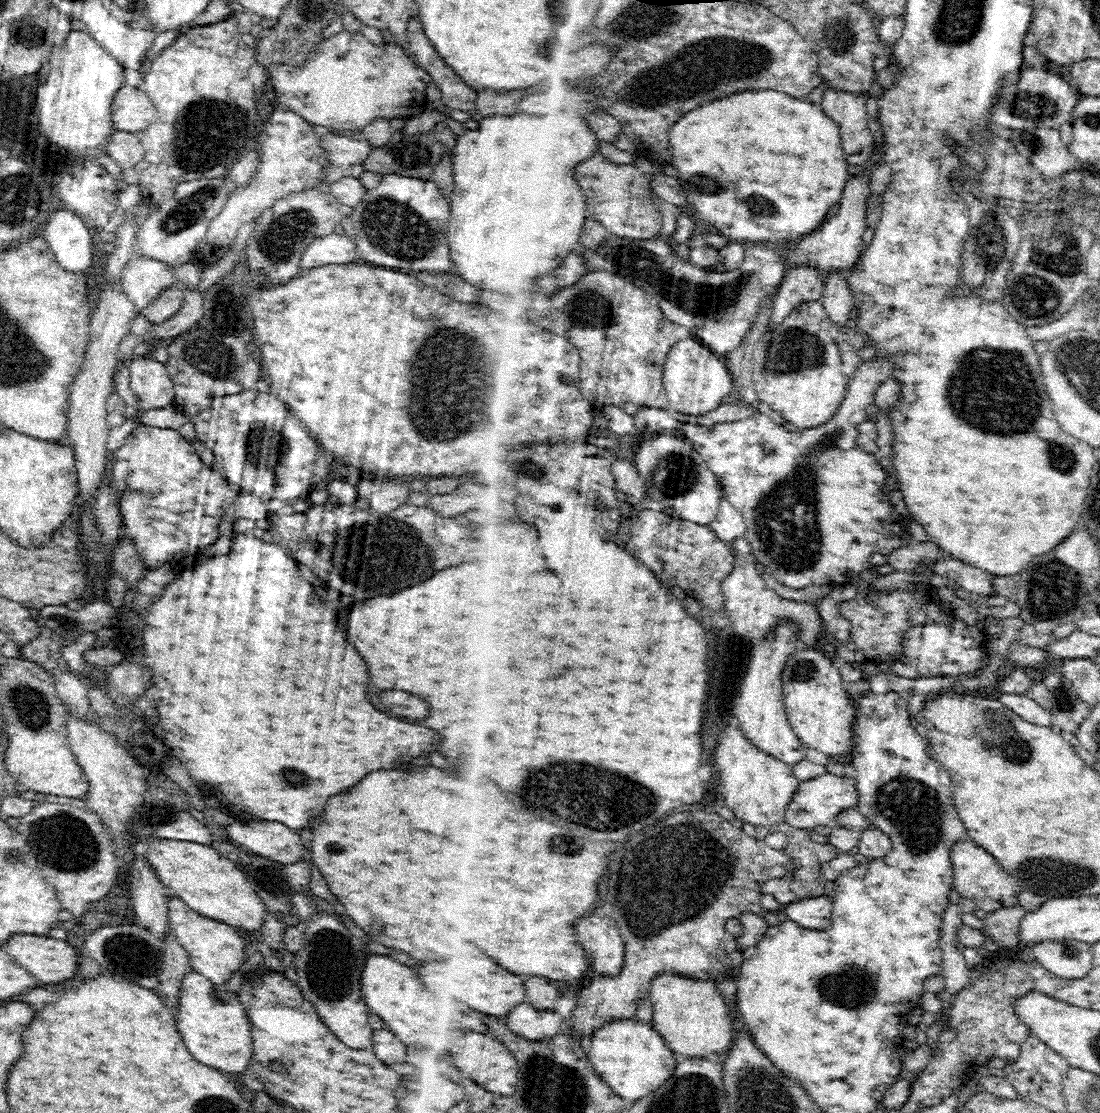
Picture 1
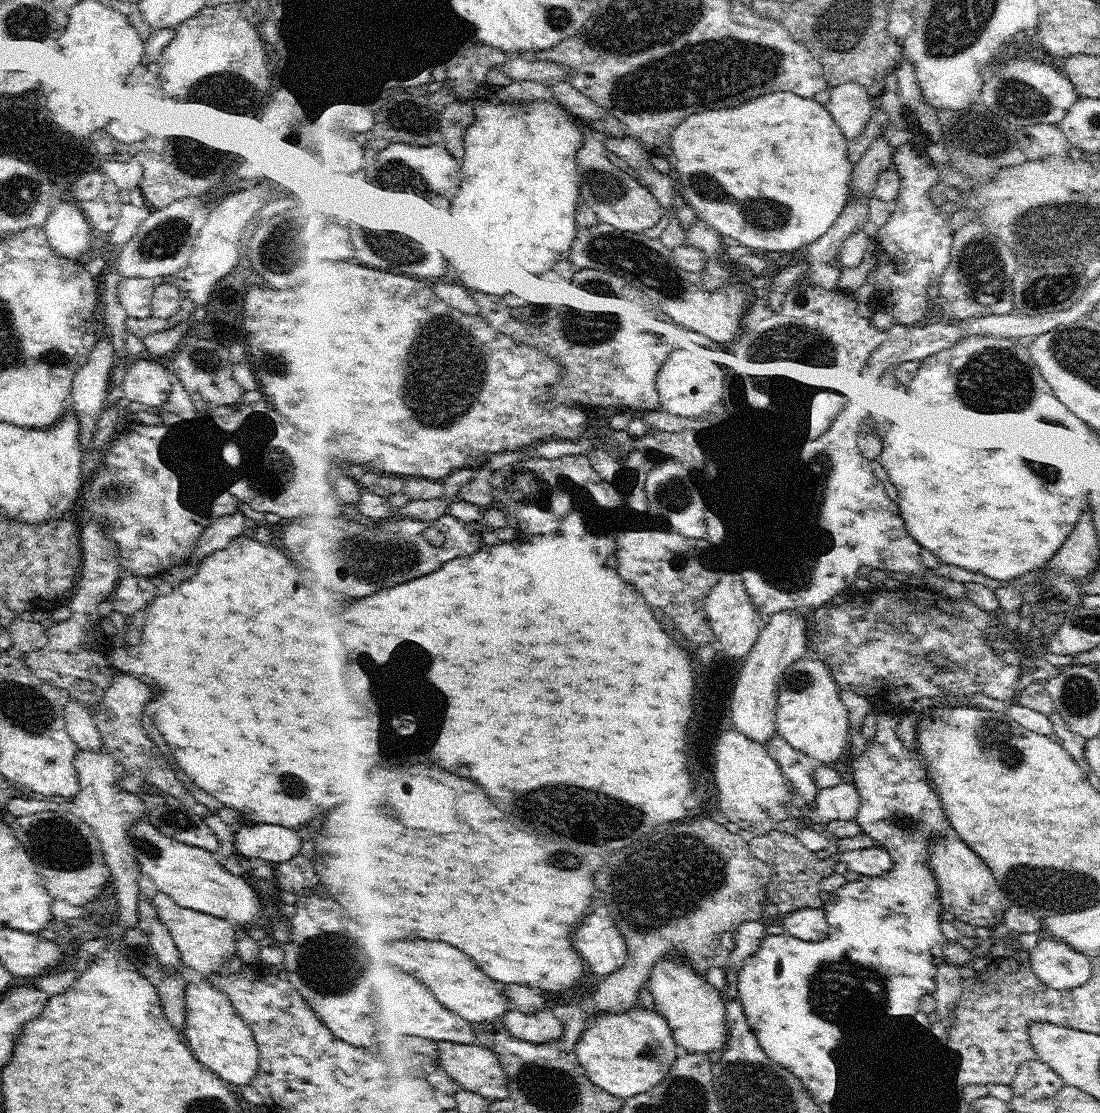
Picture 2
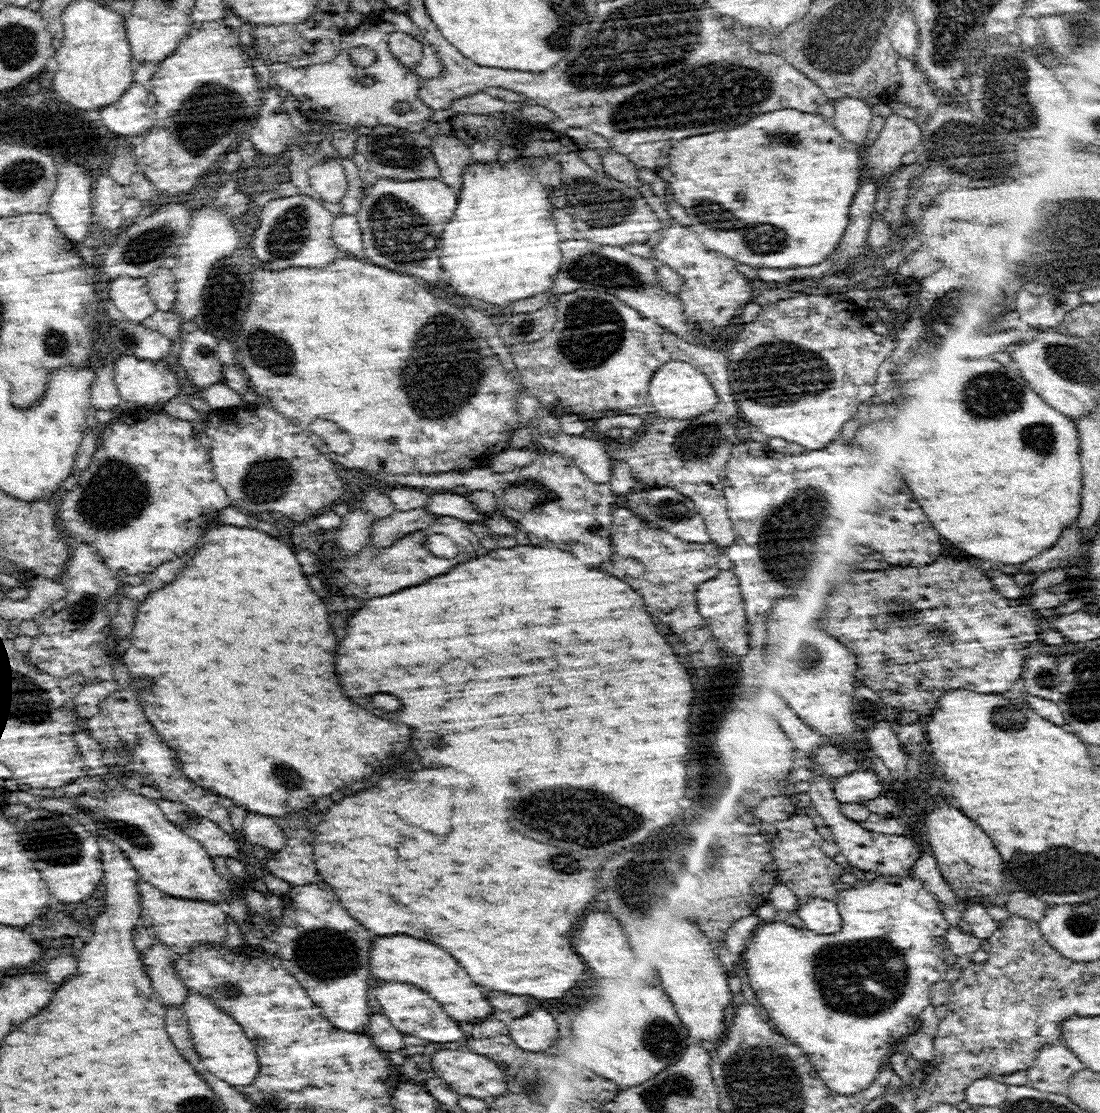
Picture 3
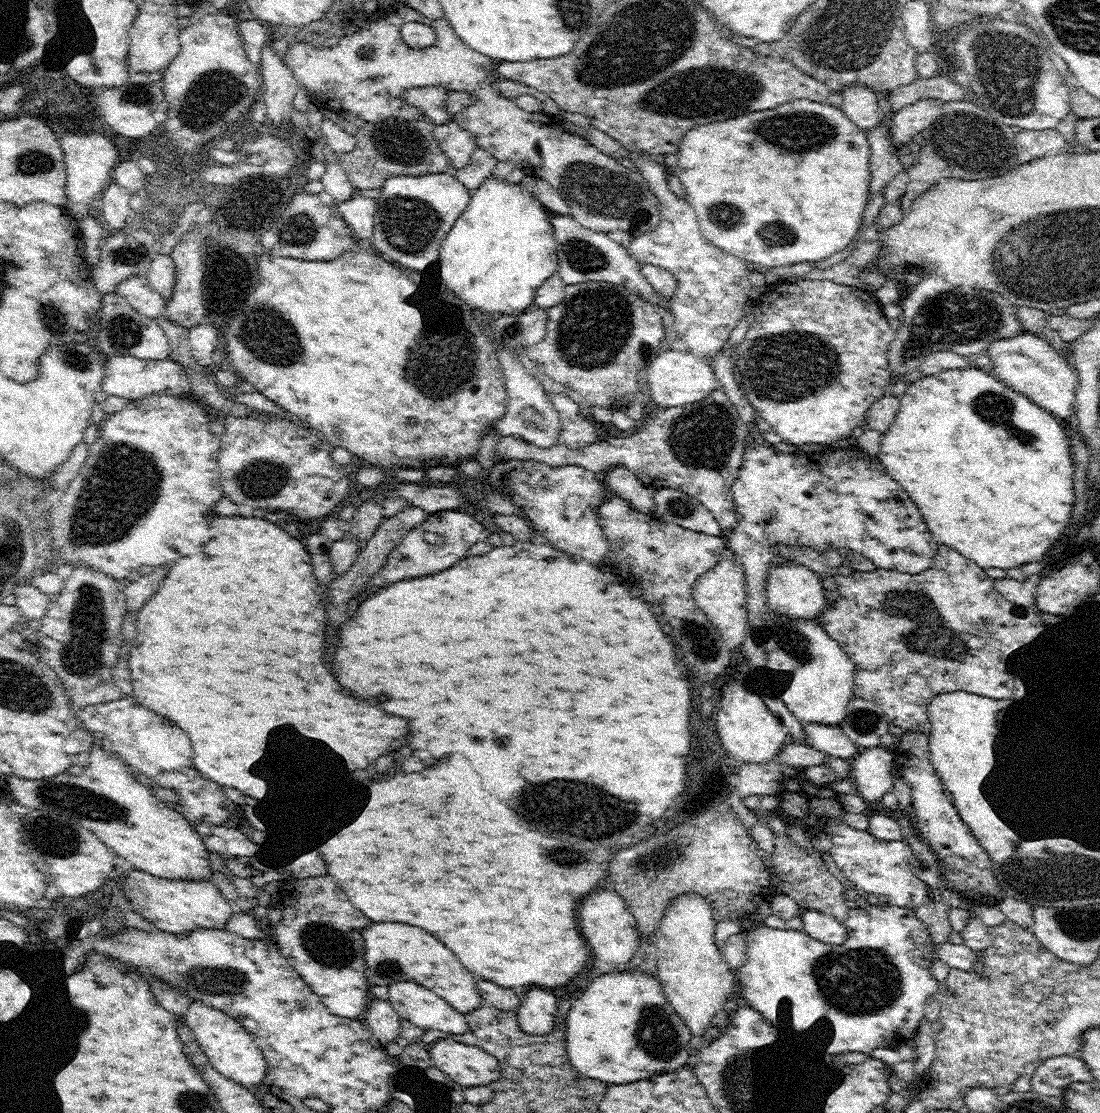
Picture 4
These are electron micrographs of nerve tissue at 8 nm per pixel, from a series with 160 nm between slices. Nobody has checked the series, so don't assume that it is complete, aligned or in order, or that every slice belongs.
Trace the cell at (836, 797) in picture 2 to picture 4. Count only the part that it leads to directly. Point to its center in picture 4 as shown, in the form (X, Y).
(873, 777)

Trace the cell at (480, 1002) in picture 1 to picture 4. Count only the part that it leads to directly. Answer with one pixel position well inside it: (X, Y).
(395, 952)

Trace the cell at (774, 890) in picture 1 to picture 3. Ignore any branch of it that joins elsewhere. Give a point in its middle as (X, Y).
(795, 841)

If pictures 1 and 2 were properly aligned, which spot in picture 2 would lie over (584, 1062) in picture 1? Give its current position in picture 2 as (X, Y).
(581, 1068)

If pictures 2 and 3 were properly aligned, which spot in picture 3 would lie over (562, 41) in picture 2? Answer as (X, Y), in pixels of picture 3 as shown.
(554, 67)

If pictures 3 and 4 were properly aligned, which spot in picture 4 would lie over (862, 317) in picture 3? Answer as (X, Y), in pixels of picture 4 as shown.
(866, 309)

